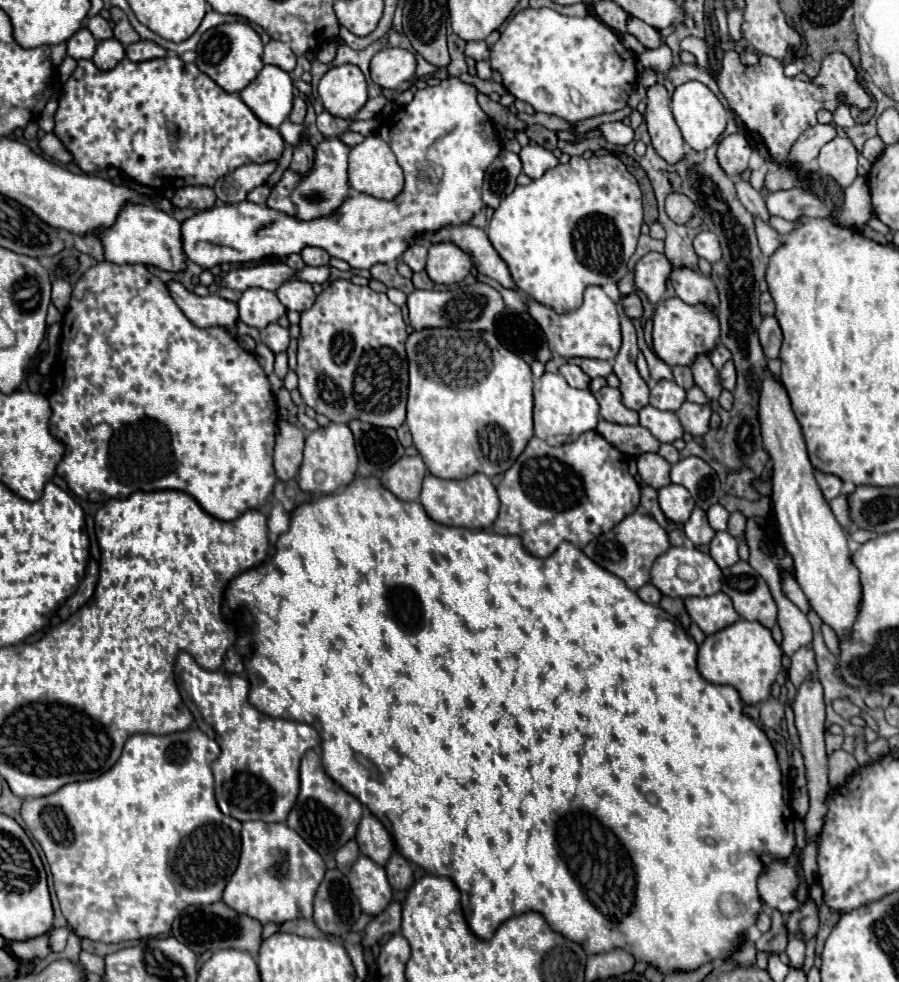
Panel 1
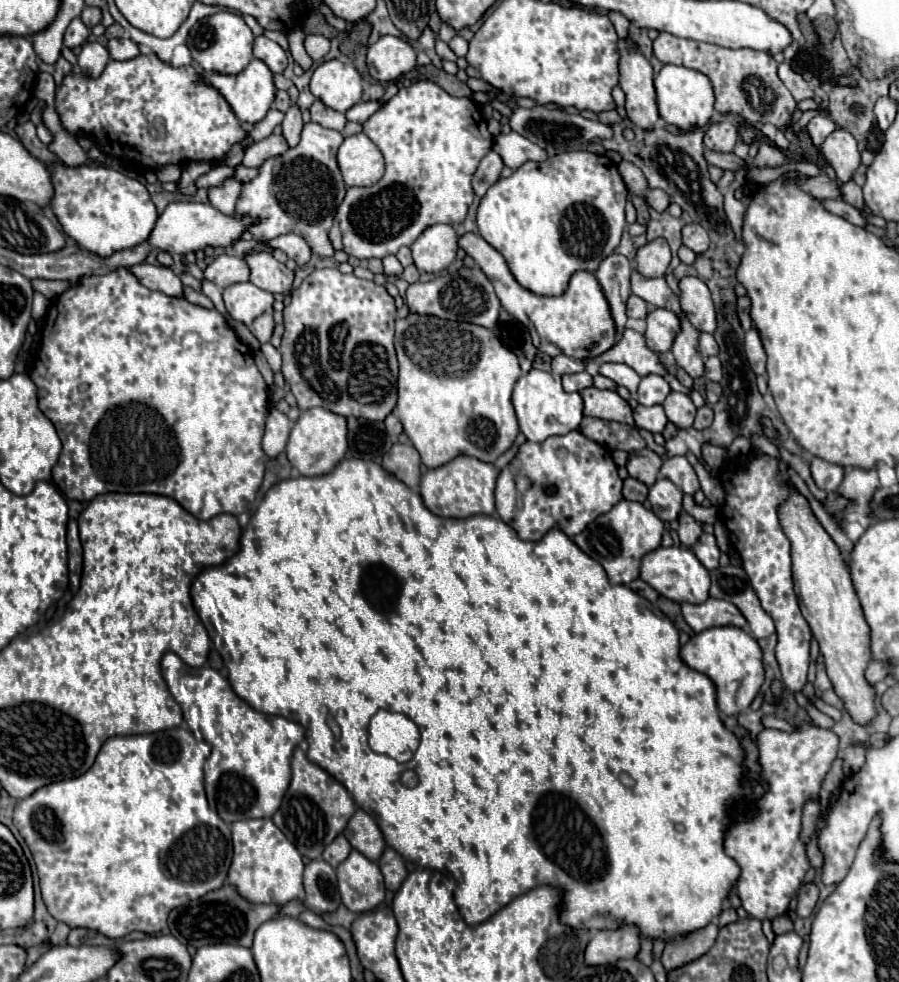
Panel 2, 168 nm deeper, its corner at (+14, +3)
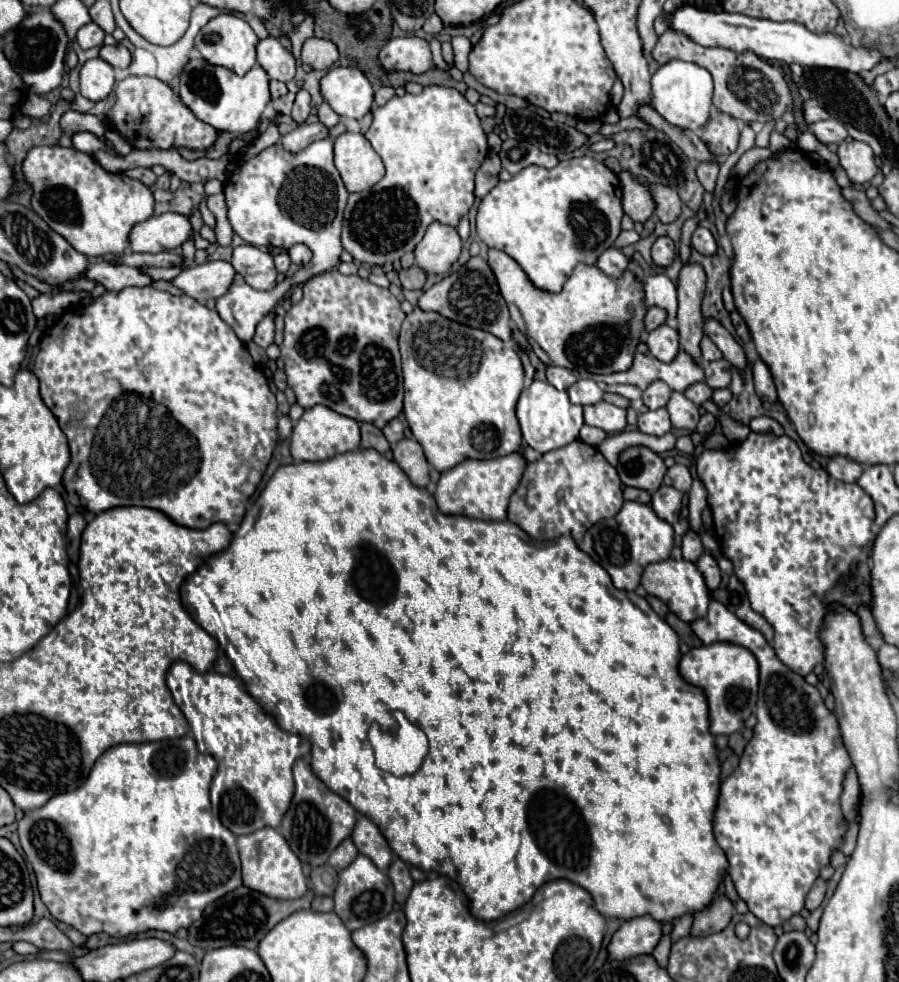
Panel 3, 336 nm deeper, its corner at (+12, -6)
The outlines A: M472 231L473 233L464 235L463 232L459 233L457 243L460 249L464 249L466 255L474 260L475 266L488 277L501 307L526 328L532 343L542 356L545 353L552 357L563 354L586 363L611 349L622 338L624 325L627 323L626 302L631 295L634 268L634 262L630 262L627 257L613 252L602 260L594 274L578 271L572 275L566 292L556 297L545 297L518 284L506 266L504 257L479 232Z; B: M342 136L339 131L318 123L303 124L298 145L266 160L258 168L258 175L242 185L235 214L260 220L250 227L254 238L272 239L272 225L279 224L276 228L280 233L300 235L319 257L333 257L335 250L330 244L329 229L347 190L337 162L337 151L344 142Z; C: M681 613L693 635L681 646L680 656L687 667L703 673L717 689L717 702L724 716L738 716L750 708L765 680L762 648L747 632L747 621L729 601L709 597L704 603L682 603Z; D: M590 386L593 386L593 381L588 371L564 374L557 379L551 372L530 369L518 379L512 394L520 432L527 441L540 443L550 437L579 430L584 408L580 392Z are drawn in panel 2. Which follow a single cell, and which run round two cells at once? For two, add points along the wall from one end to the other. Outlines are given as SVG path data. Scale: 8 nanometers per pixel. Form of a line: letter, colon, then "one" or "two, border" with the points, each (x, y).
A: two, border (594, 274), (607, 301), (615, 328), (614, 337), (616, 340)
B: one
C: two, border (746, 630), (733, 624), (726, 624), (710, 626), (693, 634)
D: two, border (558, 379), (565, 390), (579, 392)

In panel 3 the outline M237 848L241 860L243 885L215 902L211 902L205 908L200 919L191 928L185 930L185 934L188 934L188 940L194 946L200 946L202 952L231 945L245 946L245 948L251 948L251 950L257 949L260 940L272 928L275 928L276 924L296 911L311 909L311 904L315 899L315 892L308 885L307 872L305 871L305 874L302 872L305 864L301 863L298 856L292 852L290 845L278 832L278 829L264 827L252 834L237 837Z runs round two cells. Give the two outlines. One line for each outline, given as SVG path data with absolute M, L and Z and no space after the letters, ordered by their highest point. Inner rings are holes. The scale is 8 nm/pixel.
M264 827L252 834L237 837L237 848L241 860L243 885L248 885L248 888L279 900L304 896L310 889L307 872L305 871L305 874L302 872L305 864L301 863L298 856L292 852L290 845L278 829Z
M248 885L239 886L233 892L222 896L222 898L211 902L205 908L203 915L191 928L185 930L188 940L194 946L200 946L201 951L215 950L224 946L238 945L257 949L260 940L275 928L281 920L291 916L294 912L302 909L311 909L311 904L315 899L315 892L309 889L304 896L289 900L279 900L266 896L262 892L248 888Z

